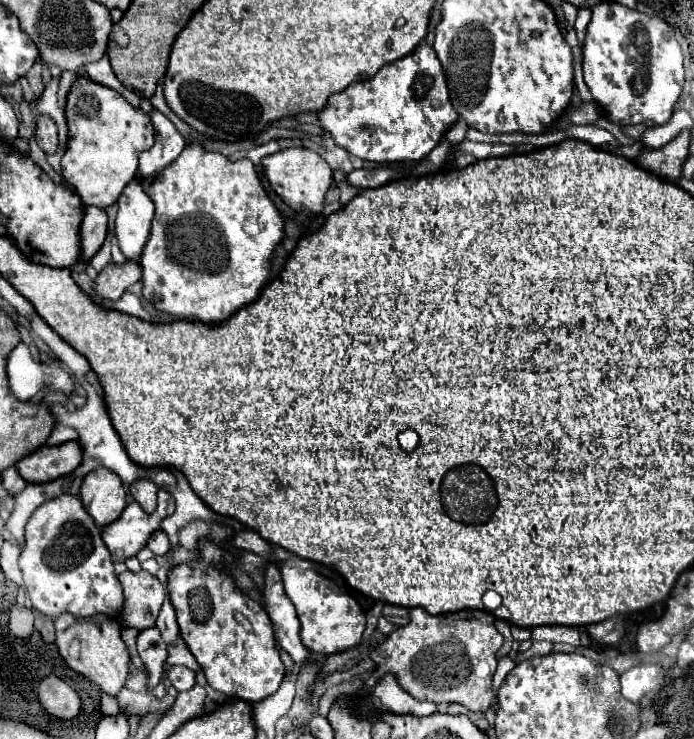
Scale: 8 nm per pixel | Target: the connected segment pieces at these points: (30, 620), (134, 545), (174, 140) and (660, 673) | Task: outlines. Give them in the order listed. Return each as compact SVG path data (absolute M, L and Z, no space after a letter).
M14 605L10 609L10 631L20 639L30 637L34 631L34 613L28 607Z
M160 489L158 491L158 507L152 511L152 515L146 515L146 511L132 501L122 515L102 527L102 539L114 559L124 559L136 555L148 541L148 537L160 529L160 523L164 517L174 513L174 497L170 491Z
M152 109L150 119L156 129L156 143L140 155L140 167L138 167L140 177L158 173L160 169L166 167L166 163L172 163L186 147L186 139L176 131L176 127L160 111Z
M636 665L634 669L628 669L620 675L622 695L632 703L640 703L640 699L650 691L656 691L664 679L666 671L660 665Z

